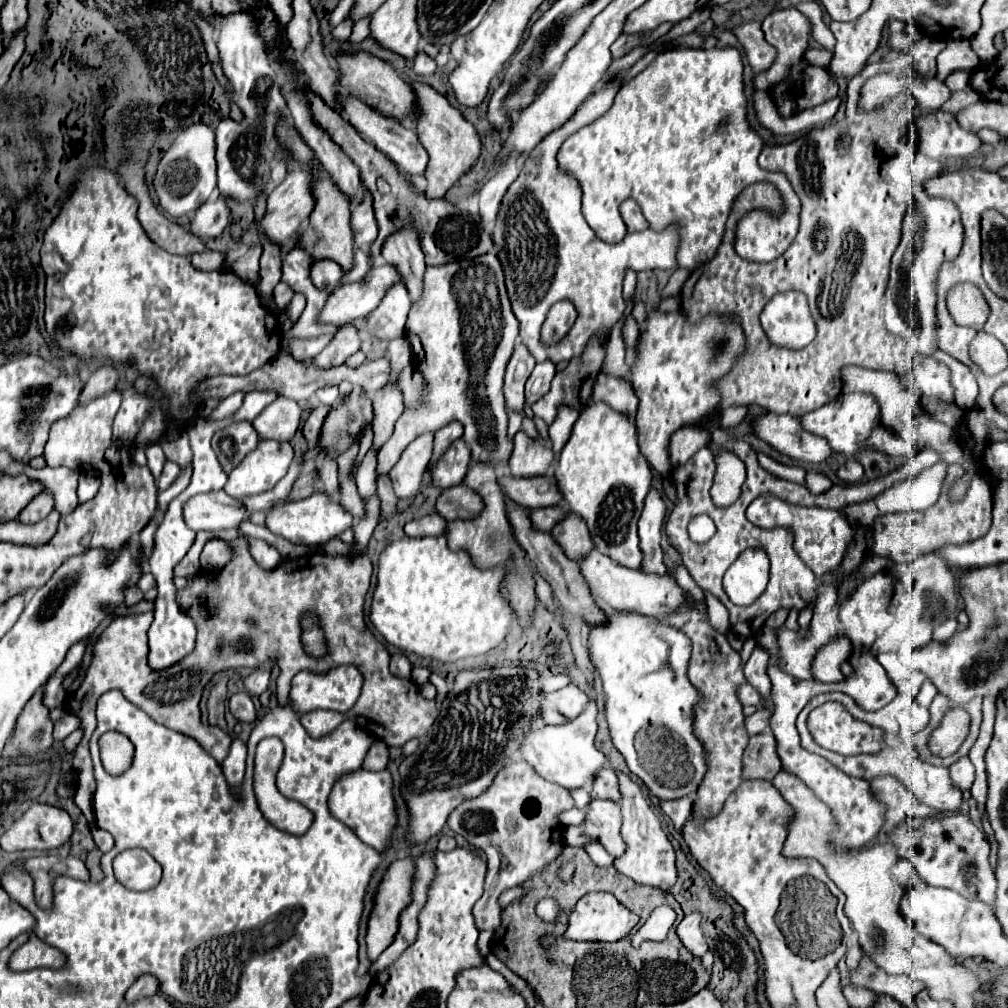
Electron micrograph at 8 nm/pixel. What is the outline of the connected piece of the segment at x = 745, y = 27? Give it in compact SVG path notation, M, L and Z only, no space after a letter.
M758 20L744 22L736 28L732 28L732 34L742 44L742 48L746 52L746 58L748 58L754 72L762 72L772 64L772 60L776 56L776 50L770 48L770 44L764 40L764 34L760 30Z

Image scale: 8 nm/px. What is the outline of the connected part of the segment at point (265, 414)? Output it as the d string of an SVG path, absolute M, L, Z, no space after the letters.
M278 396L270 406L266 406L258 414L258 418L254 418L252 426L256 428L262 440L288 442L296 434L300 418L302 418L302 406L294 400Z

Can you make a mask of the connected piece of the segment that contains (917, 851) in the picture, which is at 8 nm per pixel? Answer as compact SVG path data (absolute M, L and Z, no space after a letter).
M958 814L950 818L922 820L910 832L912 838L900 850L900 854L916 866L920 878L926 884L946 886L968 900L980 900L990 906L996 902L996 878L988 860L990 844L968 816Z

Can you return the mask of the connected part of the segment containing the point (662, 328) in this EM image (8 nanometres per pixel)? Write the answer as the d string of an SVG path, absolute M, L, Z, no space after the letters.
M658 310L650 312L646 332L640 338L632 364L632 390L640 400L636 414L640 452L662 476L672 472L666 454L670 434L716 412L718 392L710 388L710 382L724 376L742 352L744 334L730 318L726 322L726 318L706 316L706 320L698 324L688 324L680 310L670 314L660 314Z

